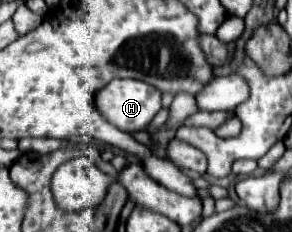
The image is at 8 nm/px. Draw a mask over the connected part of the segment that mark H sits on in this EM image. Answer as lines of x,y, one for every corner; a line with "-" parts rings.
113,79
95,95
95,107
97,107
97,111
101,111
101,115
107,123
115,125
117,129
121,129
125,133
133,133
133,131
145,129
149,125
149,121
157,115
157,111
161,109
161,93
143,81

